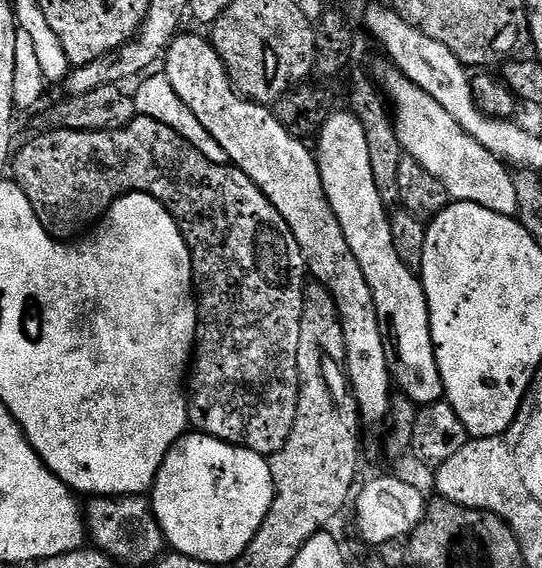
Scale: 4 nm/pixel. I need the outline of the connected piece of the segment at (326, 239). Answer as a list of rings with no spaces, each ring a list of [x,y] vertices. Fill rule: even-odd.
[[[178,34],[177,38],[169,44],[168,51],[163,56],[163,73],[171,81],[171,89],[175,89],[175,93],[179,93],[179,101],[183,101],[183,105],[187,105],[187,109],[191,109],[191,113],[195,113],[195,117],[199,117],[199,123],[203,125],[203,129],[207,129],[207,133],[211,133],[211,137],[215,137],[215,141],[219,141],[219,145],[223,145],[223,153],[227,153],[229,163],[234,167],[238,167],[243,173],[247,173],[247,177],[251,177],[251,181],[255,181],[255,185],[269,198],[271,205],[275,205],[275,209],[279,209],[279,213],[283,217],[283,221],[287,221],[287,225],[291,229],[291,233],[295,233],[295,241],[299,241],[299,249],[305,258],[305,265],[308,274],[312,276],[316,282],[322,283],[327,289],[327,293],[331,293],[331,297],[335,301],[335,305],[339,309],[339,317],[343,325],[343,333],[345,334],[345,369],[349,373],[349,386],[353,388],[353,396],[357,398],[357,410],[362,424],[369,423],[384,424],[389,417],[389,409],[395,398],[395,384],[389,373],[387,365],[387,353],[383,349],[383,337],[379,329],[379,313],[375,313],[375,297],[371,293],[371,285],[367,285],[367,277],[363,277],[363,269],[359,269],[359,261],[355,261],[355,253],[351,253],[351,245],[347,245],[347,237],[343,237],[343,229],[339,225],[339,221],[335,217],[335,213],[331,209],[331,205],[325,196],[323,189],[323,181],[321,174],[317,168],[317,161],[312,150],[305,148],[306,144],[297,136],[293,135],[286,129],[281,122],[277,120],[276,114],[268,106],[260,103],[254,103],[251,99],[242,97],[233,82],[229,80],[229,75],[225,71],[223,61],[219,57],[219,53],[214,49],[212,42],[208,38],[205,39],[201,35],[185,35]]]

